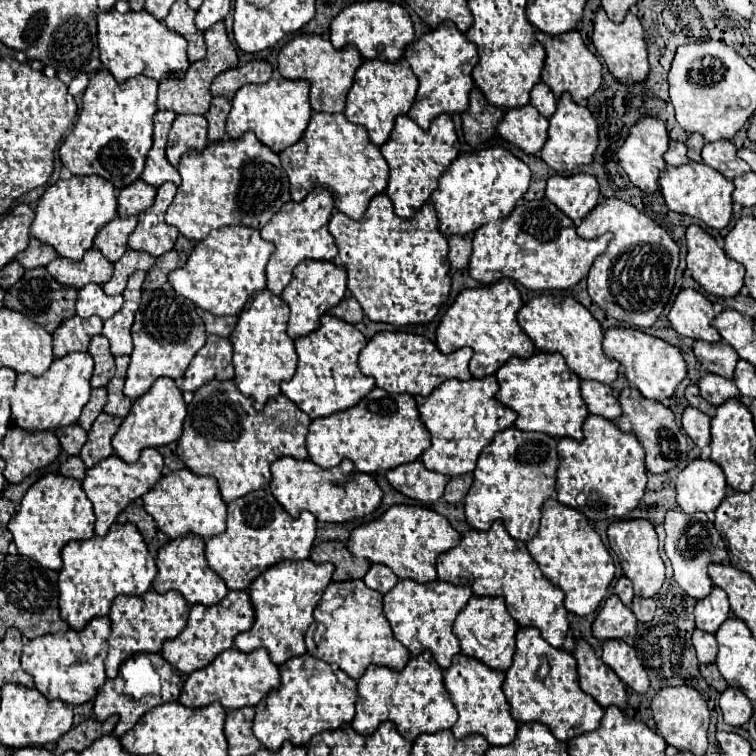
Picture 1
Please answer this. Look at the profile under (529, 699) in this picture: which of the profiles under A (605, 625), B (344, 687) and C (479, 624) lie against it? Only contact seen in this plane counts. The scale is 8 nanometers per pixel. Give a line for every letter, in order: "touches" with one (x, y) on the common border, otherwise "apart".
A: apart
B: apart
C: touches (514, 650)

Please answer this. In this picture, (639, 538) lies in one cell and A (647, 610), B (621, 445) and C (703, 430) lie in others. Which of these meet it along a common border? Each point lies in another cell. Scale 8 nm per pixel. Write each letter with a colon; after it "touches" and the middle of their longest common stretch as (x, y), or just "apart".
A: touches (644, 597)
B: touches (617, 519)
C: apart

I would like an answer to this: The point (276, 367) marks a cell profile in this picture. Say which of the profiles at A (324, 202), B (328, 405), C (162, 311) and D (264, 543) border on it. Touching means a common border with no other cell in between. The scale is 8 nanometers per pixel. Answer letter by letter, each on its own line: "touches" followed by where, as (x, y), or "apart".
A: touches (272, 292)
B: touches (295, 369)
C: apart
D: apart

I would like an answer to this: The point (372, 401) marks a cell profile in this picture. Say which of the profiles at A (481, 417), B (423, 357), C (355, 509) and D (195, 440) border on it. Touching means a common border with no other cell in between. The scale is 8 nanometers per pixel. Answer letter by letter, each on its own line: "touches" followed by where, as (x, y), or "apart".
A: touches (425, 426)
B: touches (393, 392)
C: touches (339, 464)
D: touches (305, 440)

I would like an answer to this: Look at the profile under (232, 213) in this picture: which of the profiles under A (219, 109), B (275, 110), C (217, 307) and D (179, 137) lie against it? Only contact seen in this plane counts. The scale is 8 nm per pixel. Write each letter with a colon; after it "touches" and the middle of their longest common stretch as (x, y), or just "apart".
A: touches (218, 140)
B: touches (257, 140)
C: touches (226, 226)
D: touches (189, 151)

